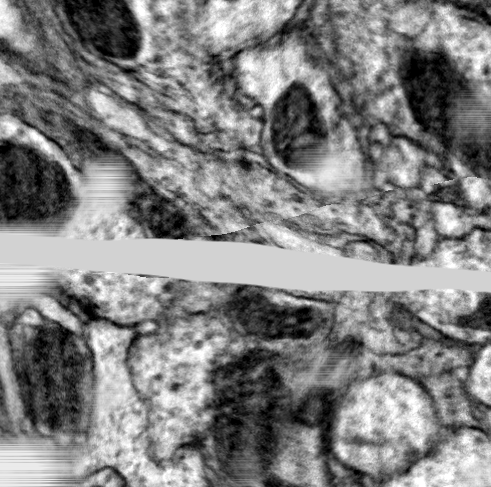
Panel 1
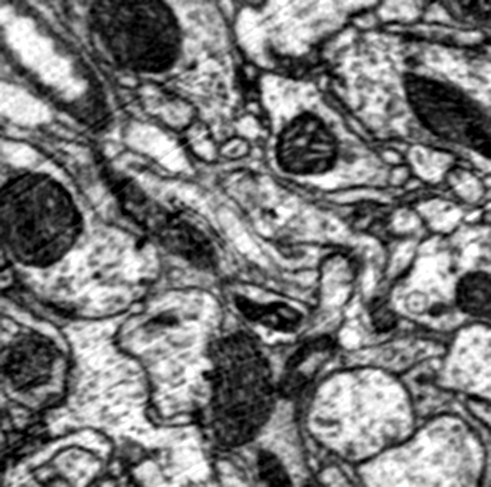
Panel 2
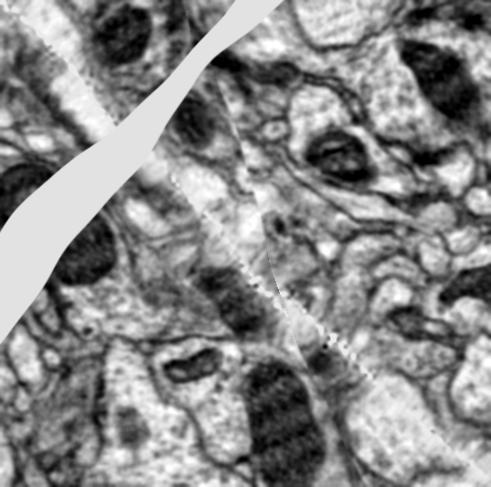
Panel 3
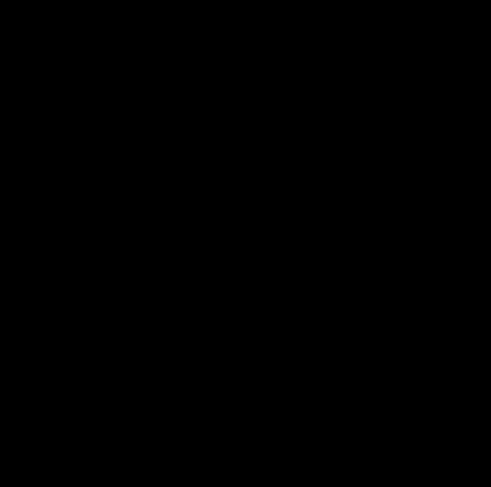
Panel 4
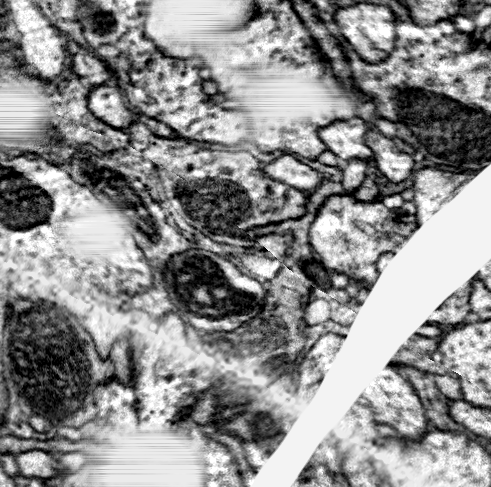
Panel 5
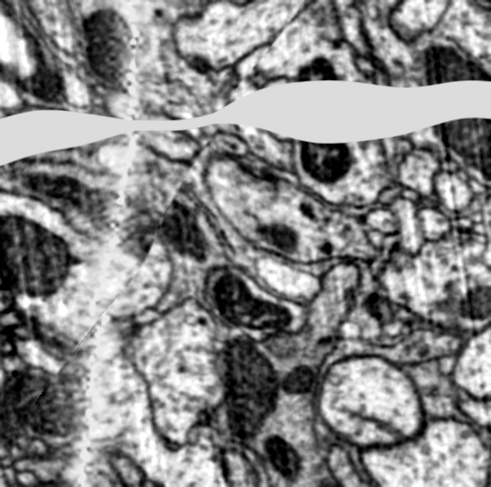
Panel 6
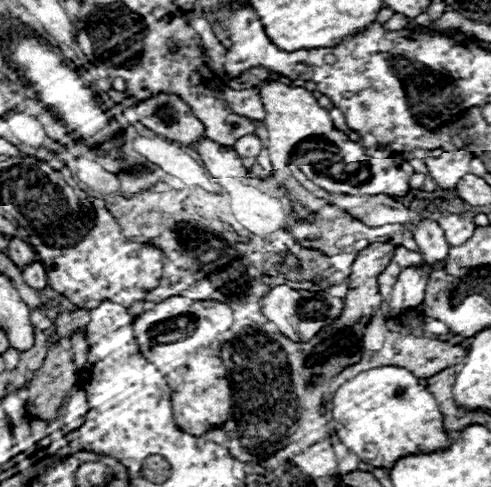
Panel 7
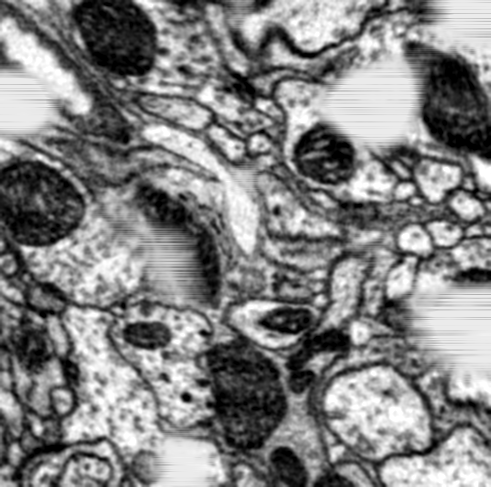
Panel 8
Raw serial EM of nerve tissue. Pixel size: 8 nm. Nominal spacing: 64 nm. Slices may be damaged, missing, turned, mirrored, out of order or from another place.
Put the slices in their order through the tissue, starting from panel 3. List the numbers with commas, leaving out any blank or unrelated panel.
3, 7, 8, 2, 1, 6, 5

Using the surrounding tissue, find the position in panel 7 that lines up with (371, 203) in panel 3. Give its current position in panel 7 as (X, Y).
(379, 206)

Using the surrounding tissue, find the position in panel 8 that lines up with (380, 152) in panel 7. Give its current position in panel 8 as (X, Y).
(396, 156)

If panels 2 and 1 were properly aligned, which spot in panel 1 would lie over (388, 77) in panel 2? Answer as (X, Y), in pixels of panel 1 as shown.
(381, 39)

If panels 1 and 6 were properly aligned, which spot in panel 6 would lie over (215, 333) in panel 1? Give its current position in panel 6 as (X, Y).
(207, 319)

